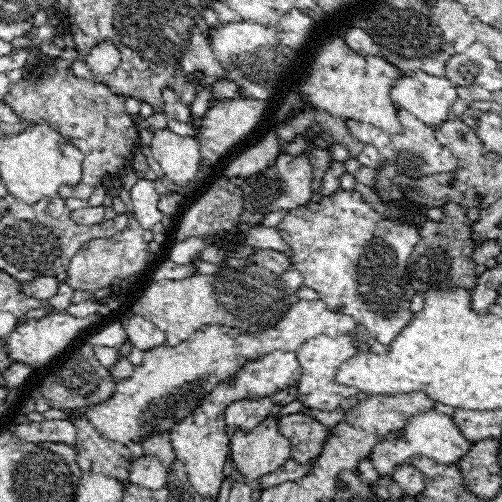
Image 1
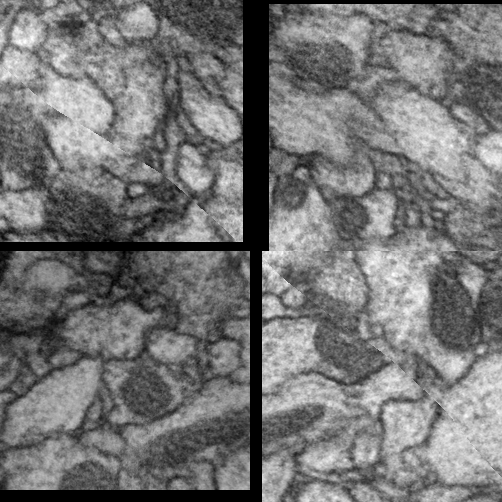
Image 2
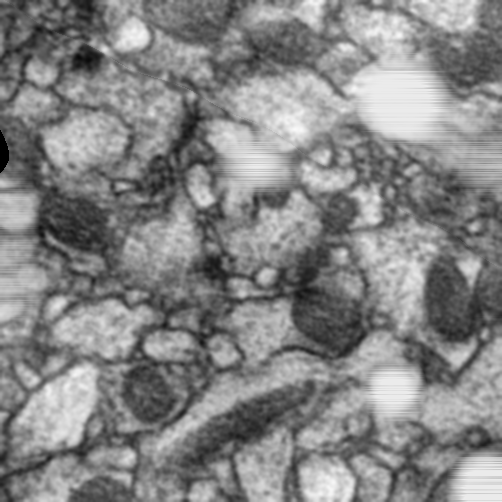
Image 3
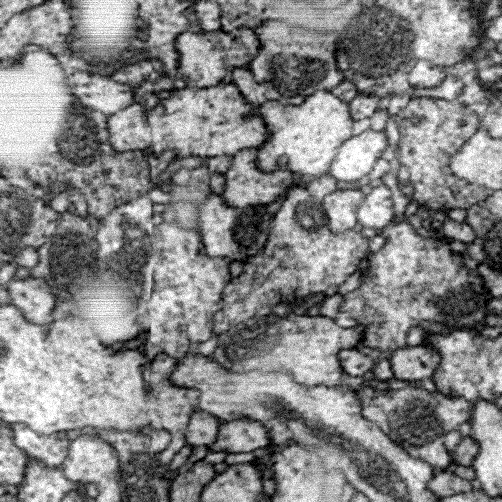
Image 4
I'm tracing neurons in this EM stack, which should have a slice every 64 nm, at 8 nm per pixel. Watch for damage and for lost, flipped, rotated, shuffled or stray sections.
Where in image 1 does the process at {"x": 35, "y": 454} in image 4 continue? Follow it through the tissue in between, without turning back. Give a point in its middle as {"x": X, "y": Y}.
{"x": 474, "y": 426}

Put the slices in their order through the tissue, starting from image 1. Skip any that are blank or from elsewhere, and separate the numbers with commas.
1, 3, 2, 4

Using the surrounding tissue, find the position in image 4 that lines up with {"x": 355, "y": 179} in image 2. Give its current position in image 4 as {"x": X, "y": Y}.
{"x": 244, "y": 191}

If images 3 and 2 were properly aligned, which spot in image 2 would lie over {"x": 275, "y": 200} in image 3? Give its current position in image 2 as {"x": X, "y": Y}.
{"x": 293, "y": 200}

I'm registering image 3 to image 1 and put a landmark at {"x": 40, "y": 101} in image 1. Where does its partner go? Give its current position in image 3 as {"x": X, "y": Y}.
{"x": 89, "y": 92}

